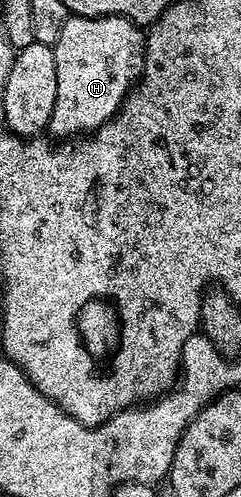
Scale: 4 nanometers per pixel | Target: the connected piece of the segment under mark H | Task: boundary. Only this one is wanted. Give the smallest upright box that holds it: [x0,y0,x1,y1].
[48,16,146,139]

